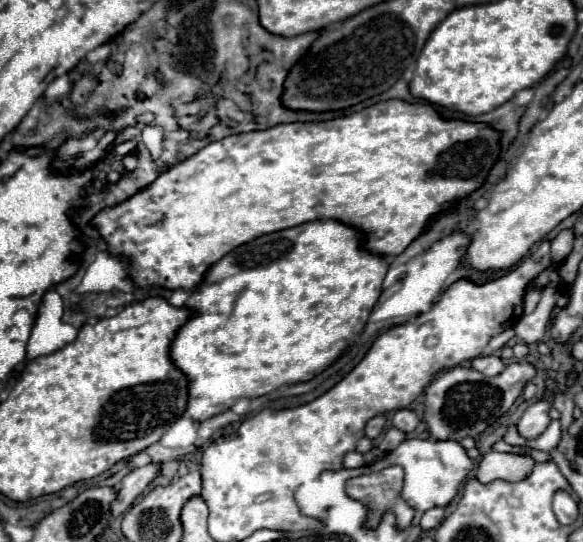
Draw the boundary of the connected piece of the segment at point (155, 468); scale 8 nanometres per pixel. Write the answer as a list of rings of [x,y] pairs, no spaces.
[[[149,462],[137,470],[131,470],[123,482],[121,482],[121,488],[119,488],[119,498],[115,500],[115,506],[113,506],[113,514],[123,514],[133,502],[135,498],[139,498],[145,490],[149,490],[151,482],[161,476],[161,464],[159,462]]]

